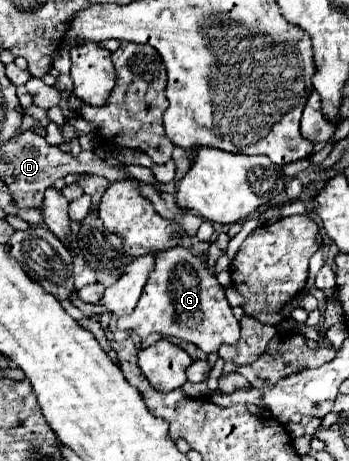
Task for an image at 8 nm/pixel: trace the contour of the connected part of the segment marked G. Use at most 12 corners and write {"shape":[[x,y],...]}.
{"shape":[[184,247],[154,255],[118,329],[204,353],[240,339],[224,287]]}

